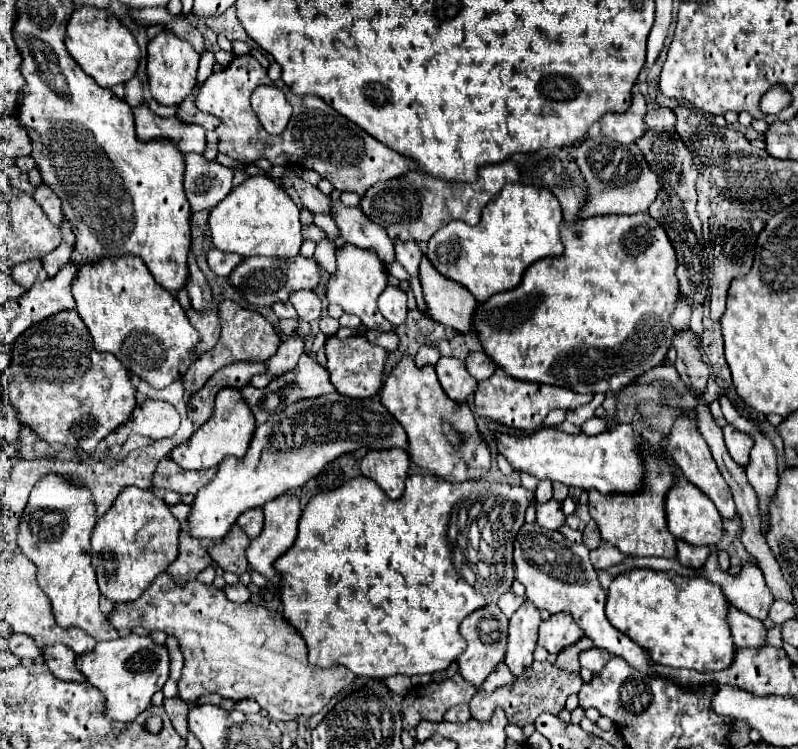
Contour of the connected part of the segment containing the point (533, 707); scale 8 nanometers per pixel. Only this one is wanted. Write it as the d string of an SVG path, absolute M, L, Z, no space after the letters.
M535 661L523 675L515 677L515 683L509 683L509 685L499 687L491 695L489 693L483 693L483 691L477 693L471 699L471 703L469 703L471 705L471 715L477 721L487 721L487 719L491 719L493 711L497 707L501 707L507 713L509 723L515 723L517 727L523 727L527 723L533 723L537 719L537 715L541 715L541 713L557 715L565 707L565 699L571 693L577 693L581 687L583 687L583 679L581 679L579 673L563 671L563 669L555 667L549 661L543 661L543 663L537 663Z

